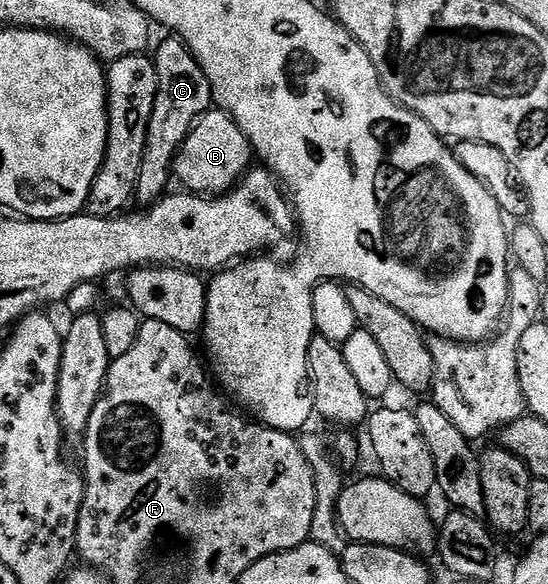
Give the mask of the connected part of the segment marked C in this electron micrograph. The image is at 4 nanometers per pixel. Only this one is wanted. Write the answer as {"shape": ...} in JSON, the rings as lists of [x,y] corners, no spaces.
{"shape":[[[166,36],[166,41],[152,54],[157,76],[155,111],[151,111],[151,123],[147,123],[147,147],[143,151],[143,167],[139,167],[139,179],[135,194],[138,206],[156,205],[166,196],[169,177],[174,176],[175,162],[187,135],[198,120],[214,108],[211,83],[203,75],[203,67],[191,55],[191,51],[178,37]]]}

